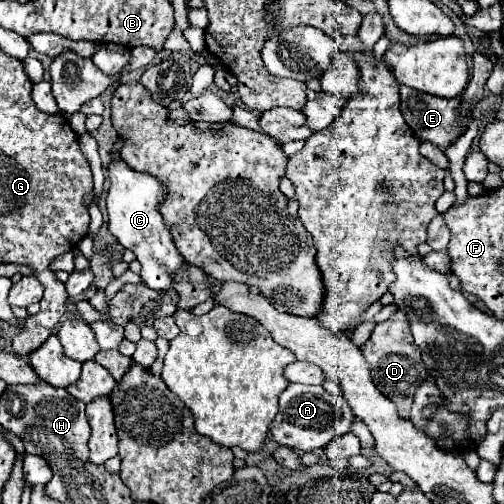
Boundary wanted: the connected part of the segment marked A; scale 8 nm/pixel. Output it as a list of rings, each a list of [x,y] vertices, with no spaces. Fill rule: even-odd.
[[[288,384],[288,388],[280,394],[280,410],[274,418],[274,424],[270,424],[270,434],[282,446],[310,452],[328,446],[336,436],[352,432],[354,422],[356,416],[344,396],[334,396],[324,386]]]

